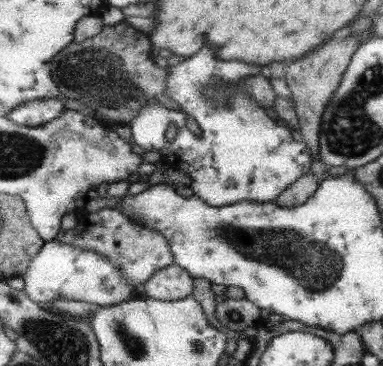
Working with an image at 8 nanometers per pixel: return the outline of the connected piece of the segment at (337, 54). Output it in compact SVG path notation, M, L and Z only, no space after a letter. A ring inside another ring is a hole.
M348 35L341 42L330 40L322 46L322 50L308 54L306 58L300 58L298 62L293 62L286 69L284 80L292 92L291 101L293 102L296 114L299 118L299 127L303 141L309 148L312 159L320 159L319 156L319 132L322 124L322 115L327 104L333 98L334 91L338 88L342 75L350 64L354 51L359 47L363 36Z

